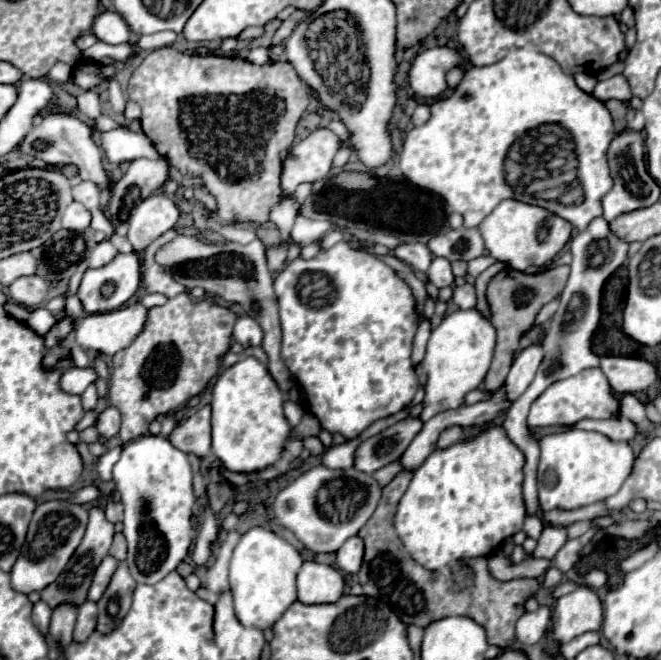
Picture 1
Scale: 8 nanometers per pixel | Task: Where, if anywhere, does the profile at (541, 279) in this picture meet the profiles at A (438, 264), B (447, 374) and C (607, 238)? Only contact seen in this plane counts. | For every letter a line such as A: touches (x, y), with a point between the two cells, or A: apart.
A: apart
B: touches (493, 351)
C: touches (566, 280)

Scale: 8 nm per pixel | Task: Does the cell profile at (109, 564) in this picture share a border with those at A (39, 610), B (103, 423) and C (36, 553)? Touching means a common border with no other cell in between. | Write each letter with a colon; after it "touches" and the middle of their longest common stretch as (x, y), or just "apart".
A: apart
B: apart
C: apart

